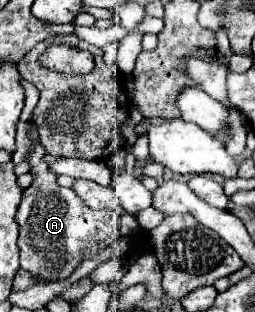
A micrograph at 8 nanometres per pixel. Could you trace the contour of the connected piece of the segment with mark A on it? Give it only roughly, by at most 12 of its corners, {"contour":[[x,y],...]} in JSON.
{"contour":[[36,125],[18,207],[20,267],[66,281],[92,245],[120,237],[110,211],[60,187]]}

